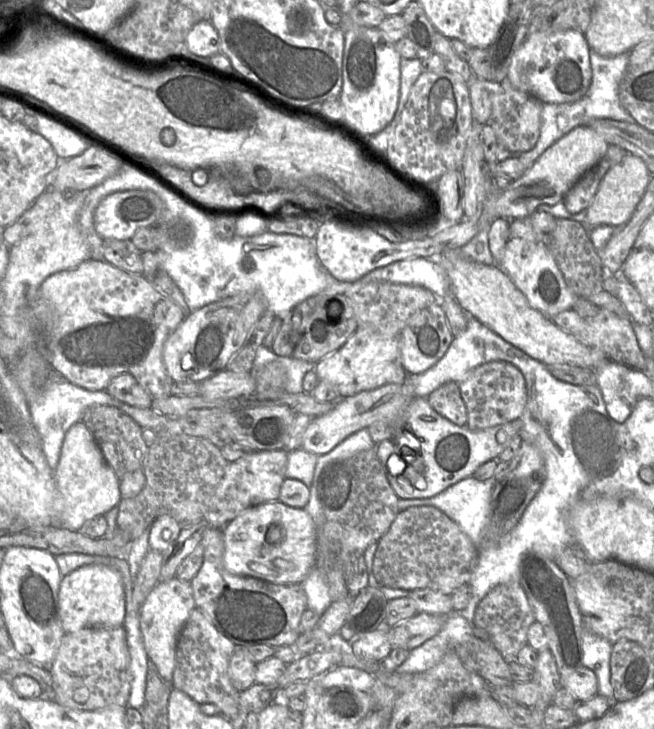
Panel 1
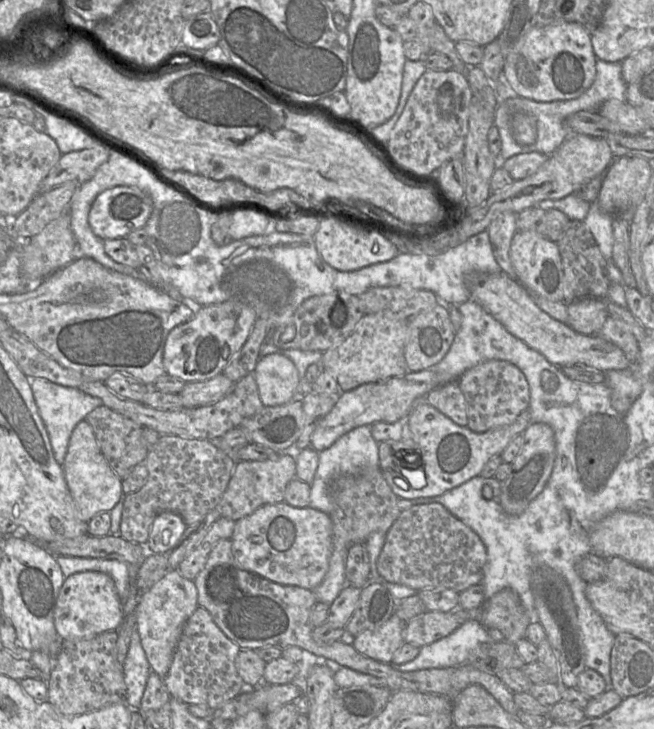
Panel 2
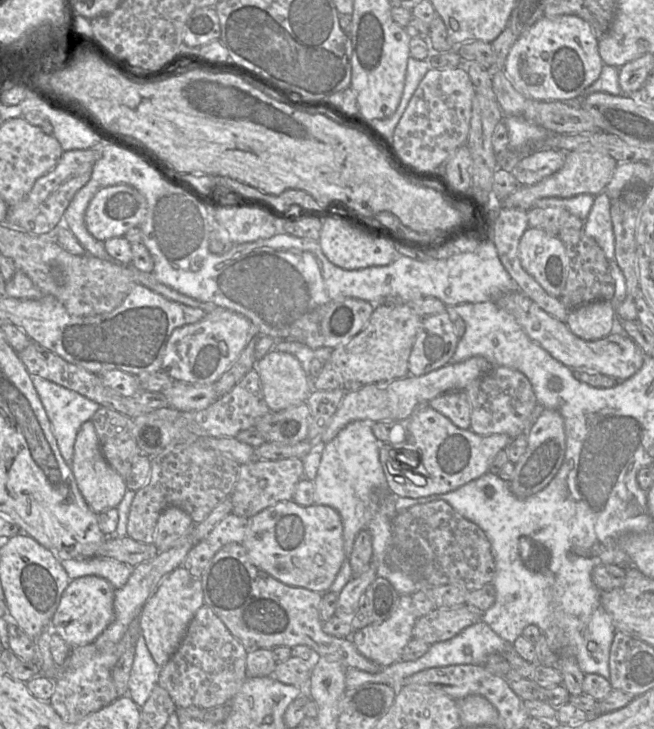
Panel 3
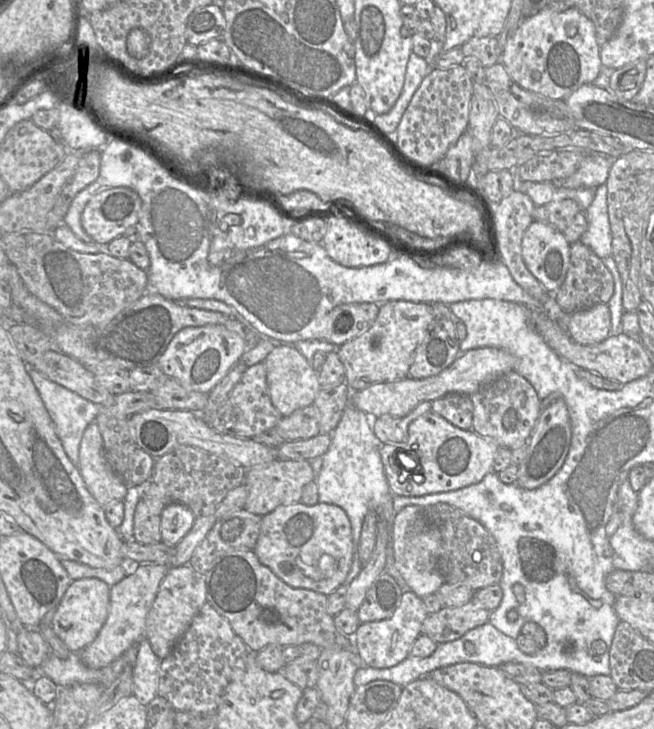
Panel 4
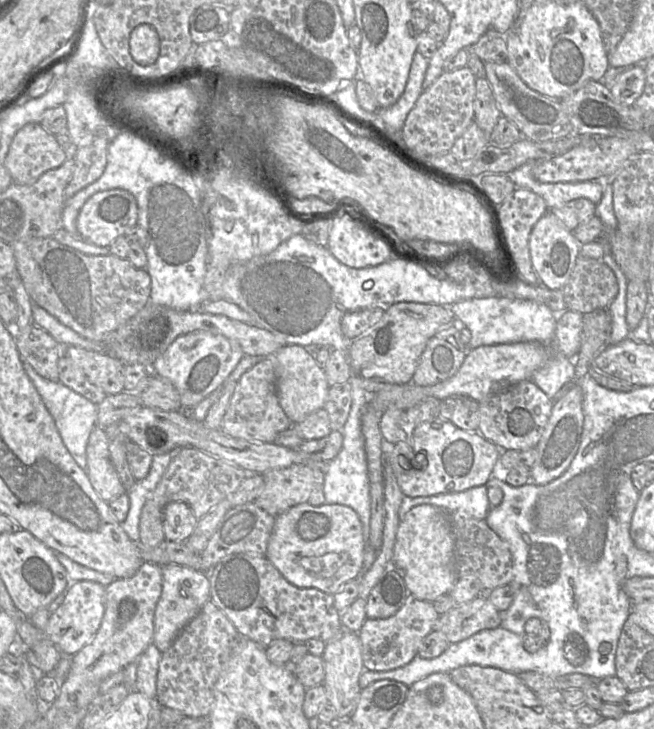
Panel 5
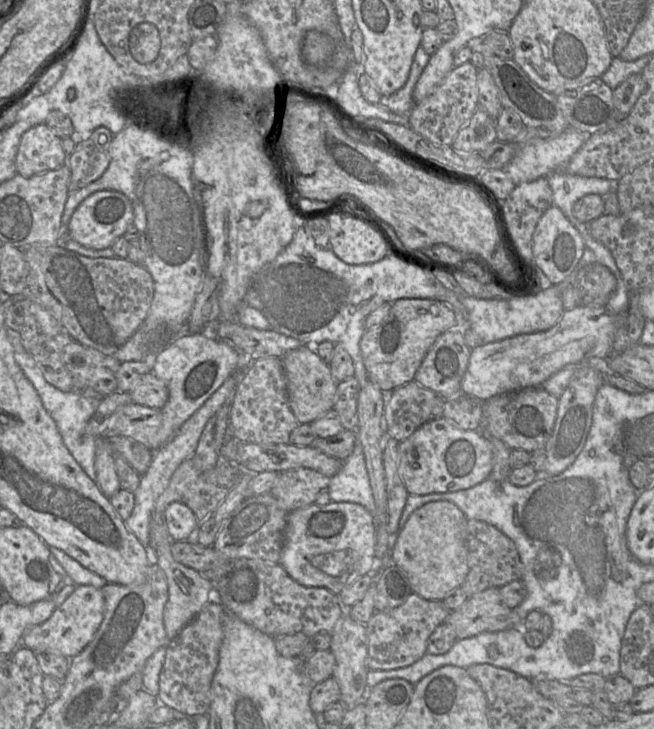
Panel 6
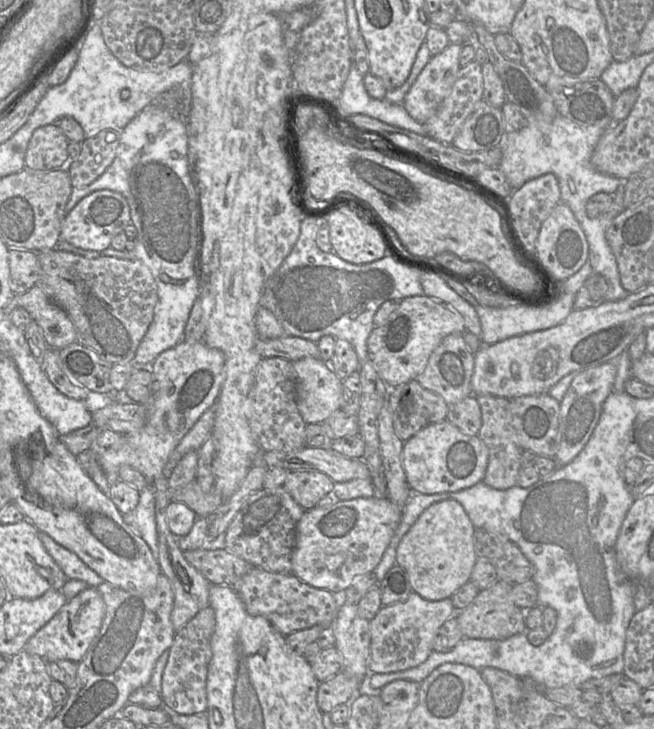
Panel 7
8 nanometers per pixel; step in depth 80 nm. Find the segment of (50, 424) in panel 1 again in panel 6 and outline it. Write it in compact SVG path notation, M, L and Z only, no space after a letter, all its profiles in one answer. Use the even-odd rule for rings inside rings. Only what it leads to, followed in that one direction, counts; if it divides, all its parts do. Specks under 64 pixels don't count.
M7 328L7 334L9 341L13 346L14 358L16 363L19 365L25 376L32 383L35 390L37 391L45 410L54 420L66 448L69 450L70 454L73 456L75 461L80 465L82 470L89 476L90 479L92 479L95 482L96 437L87 434L85 428L100 400L88 399L77 390L63 392L60 389L51 385L50 383L48 383L44 378L41 370L37 366L33 357L25 349L20 333L14 329Z

